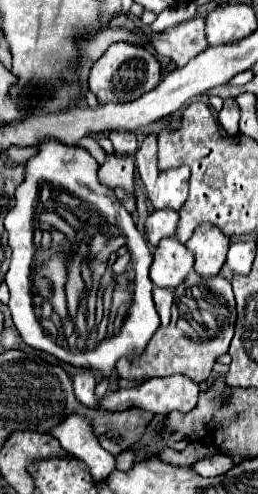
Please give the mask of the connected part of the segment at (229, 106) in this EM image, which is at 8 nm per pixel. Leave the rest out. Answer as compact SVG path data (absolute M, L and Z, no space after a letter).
M226 99L222 111L218 113L218 123L228 135L238 135L238 121L240 121L240 107L236 99Z

